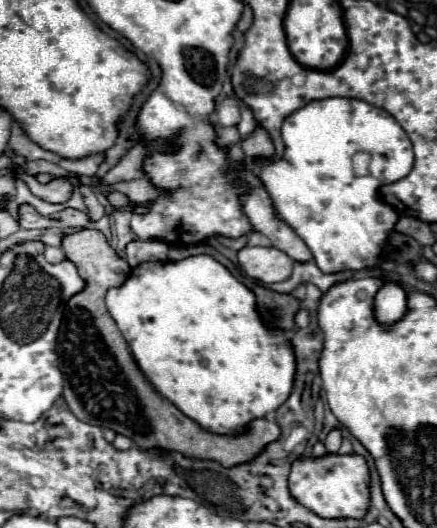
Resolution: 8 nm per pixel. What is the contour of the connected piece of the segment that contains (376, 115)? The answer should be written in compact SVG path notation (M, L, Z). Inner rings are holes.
M331 97L311 101L297 113L291 113L281 127L281 135L285 141L283 159L261 161L257 171L273 199L277 215L287 221L293 231L309 245L319 269L325 273L335 273L381 263L381 251L387 245L387 233L395 227L397 213L377 199L377 191L381 185L393 183L411 171L413 147L407 133L383 109L377 109L359 99ZM355 153L369 153L369 175L357 177L353 173Z

